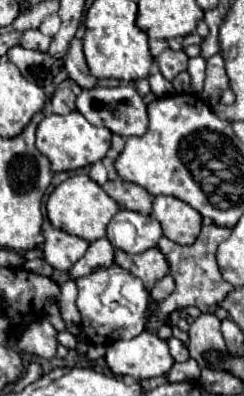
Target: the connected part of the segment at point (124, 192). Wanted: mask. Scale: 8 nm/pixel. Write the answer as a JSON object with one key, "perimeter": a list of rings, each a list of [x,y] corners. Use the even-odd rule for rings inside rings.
{"perimeter":[[[114,179],[114,181],[106,181],[102,185],[102,189],[118,203],[120,209],[138,211],[142,215],[150,215],[150,211],[152,211],[152,197],[134,183]]]}

